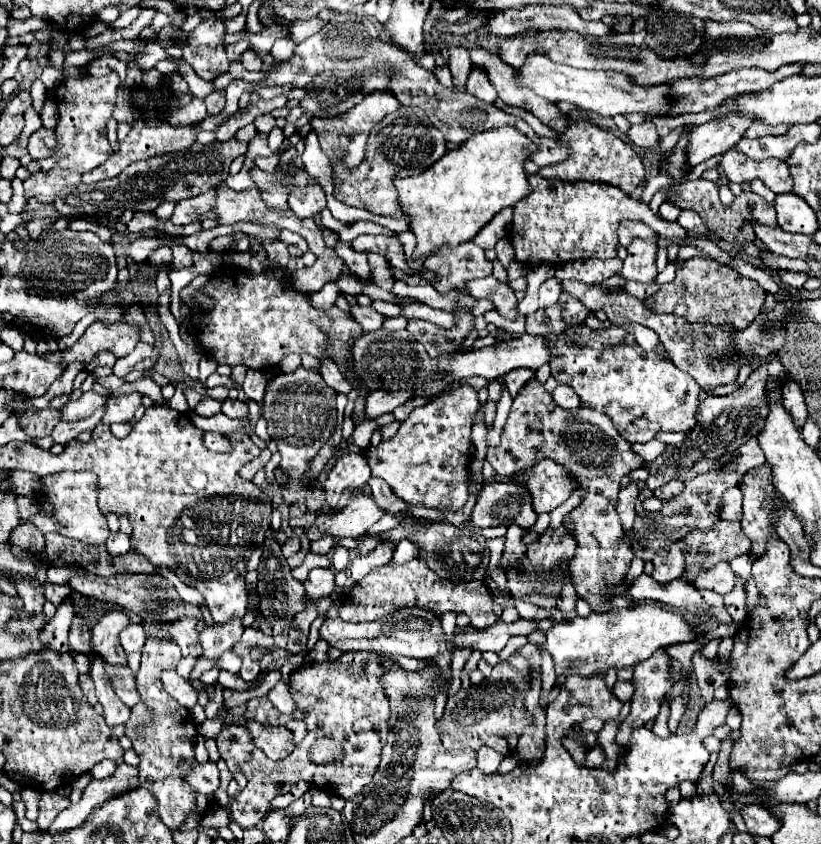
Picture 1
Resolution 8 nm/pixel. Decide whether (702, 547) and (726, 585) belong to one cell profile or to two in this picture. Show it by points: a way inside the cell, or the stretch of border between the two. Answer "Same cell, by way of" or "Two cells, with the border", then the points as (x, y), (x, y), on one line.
Two cells, with the border (691, 582), (702, 571), (707, 571), (709, 568), (714, 567), (716, 563), (721, 563), (722, 561), (728, 562)

